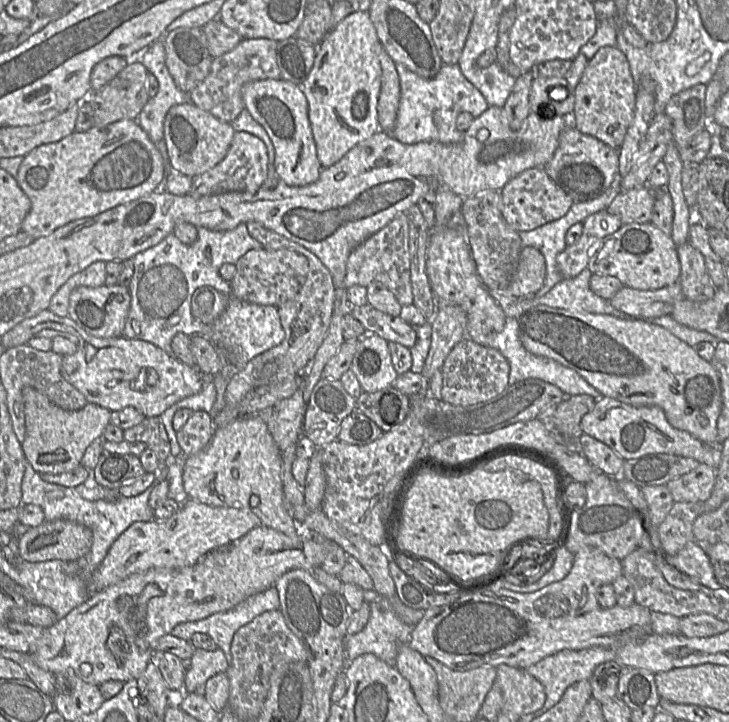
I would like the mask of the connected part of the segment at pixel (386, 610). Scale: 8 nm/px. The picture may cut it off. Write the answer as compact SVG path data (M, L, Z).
M378 597L370 602L370 616L365 627L345 639L346 664L362 654L372 653L395 666L399 647L408 643L412 629L397 616L388 598Z

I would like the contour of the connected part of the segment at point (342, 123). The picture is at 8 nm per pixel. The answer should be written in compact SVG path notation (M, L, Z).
M358 11L346 16L316 46L313 66L301 88L308 102L308 118L316 145L317 157L323 168L341 160L358 143L379 130L377 103L381 87L380 53L385 50L377 36L369 13Z

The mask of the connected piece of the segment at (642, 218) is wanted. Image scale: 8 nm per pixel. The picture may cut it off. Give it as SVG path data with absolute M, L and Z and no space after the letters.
M644 185L621 191L608 205L606 211L617 216L623 224L650 223L655 196L652 188Z

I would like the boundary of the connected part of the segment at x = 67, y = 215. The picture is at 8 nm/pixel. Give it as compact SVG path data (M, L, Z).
M124 119L106 126L93 126L86 132L74 131L58 142L41 145L25 155L16 181L31 201L31 210L21 230L34 239L48 236L58 228L85 217L94 217L119 205L161 190L166 164L137 120Z

